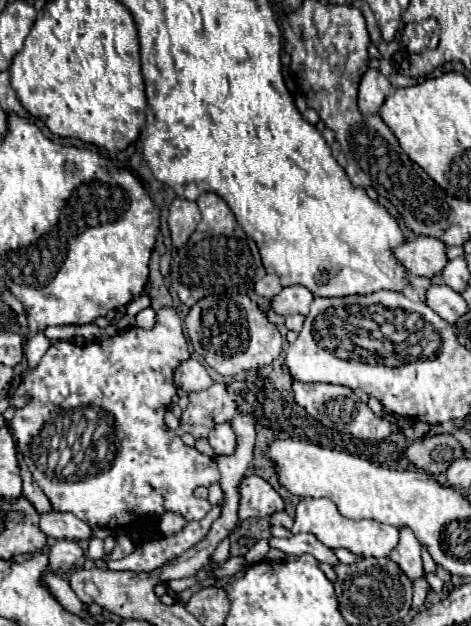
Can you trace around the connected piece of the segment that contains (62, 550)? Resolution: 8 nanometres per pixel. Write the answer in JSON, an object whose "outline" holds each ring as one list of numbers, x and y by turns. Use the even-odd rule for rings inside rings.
{"outline":[[58,540,50,548,50,568,54,570,70,570,74,562,82,556,82,548,76,540]]}

